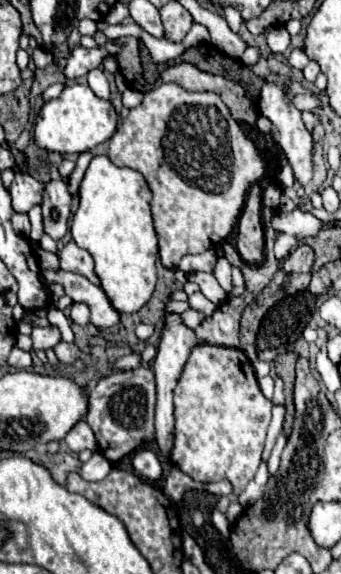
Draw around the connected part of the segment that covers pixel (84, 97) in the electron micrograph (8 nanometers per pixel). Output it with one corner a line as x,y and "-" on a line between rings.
72,82
64,88
64,92
56,100
50,100
42,106
36,118
34,138
40,148
60,154
72,154
72,152
82,154
110,140
112,134
116,132
116,124
118,124
118,114
110,100
98,98
88,84

